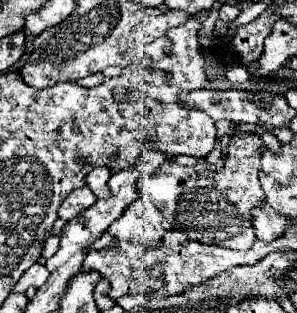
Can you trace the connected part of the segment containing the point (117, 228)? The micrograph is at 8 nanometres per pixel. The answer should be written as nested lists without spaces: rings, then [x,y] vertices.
[[[135,199],[125,213],[111,223],[107,229],[117,239],[131,239],[141,241],[147,245],[159,245],[165,229],[163,229],[163,215],[161,211],[145,199]]]

